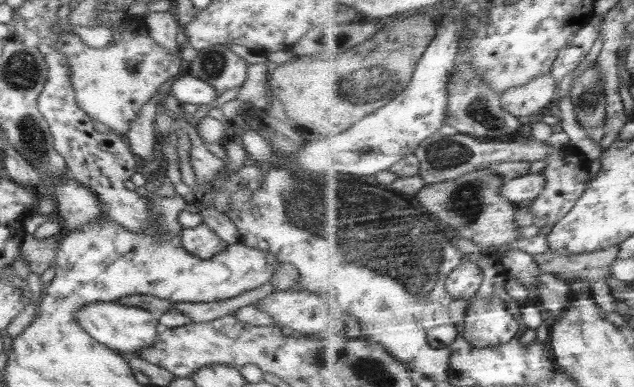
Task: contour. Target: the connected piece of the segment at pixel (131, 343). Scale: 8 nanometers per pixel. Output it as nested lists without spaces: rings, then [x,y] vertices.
[[[115,302],[92,303],[92,305],[84,307],[77,312],[76,322],[80,322],[80,326],[98,343],[125,356],[136,355],[140,349],[150,347],[156,341],[156,335],[162,328],[158,315],[138,307],[120,306]]]

